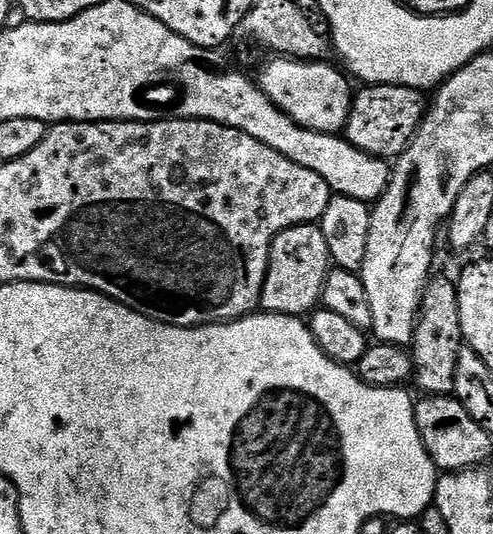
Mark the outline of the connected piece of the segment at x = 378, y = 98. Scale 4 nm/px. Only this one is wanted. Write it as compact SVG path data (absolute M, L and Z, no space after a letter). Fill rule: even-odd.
M366 85L361 90L359 95L357 92L353 96L350 104L350 116L344 128L344 138L364 153L393 161L414 140L414 132L418 130L418 126L422 123L422 116L428 110L424 99L422 103L423 92L413 87L397 87L396 85Z

